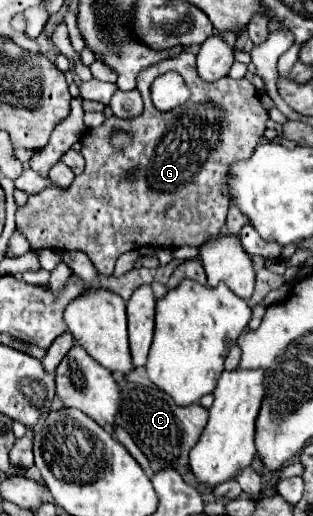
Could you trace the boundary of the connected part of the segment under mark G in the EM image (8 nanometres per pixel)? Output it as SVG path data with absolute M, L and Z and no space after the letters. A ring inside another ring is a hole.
M184 50L176 58L144 68L136 82L136 88L144 100L144 112L132 120L110 116L102 126L86 130L80 150L86 160L86 170L74 178L70 188L62 190L50 186L38 194L28 196L28 202L16 210L16 230L30 242L32 250L80 250L88 254L100 274L108 276L112 274L118 256L128 250L138 250L142 246L202 246L208 236L216 236L222 230L230 206L228 196L224 196L224 180L228 180L226 170L236 160L246 160L266 130L268 114L258 100L256 88L248 80L232 80L230 76L224 76L212 84L200 80L196 74L194 54L190 50ZM168 70L182 74L192 96L184 106L172 112L160 112L150 100L150 84L158 74ZM112 128L130 132L134 138L132 146L126 150L112 150L108 142Z

